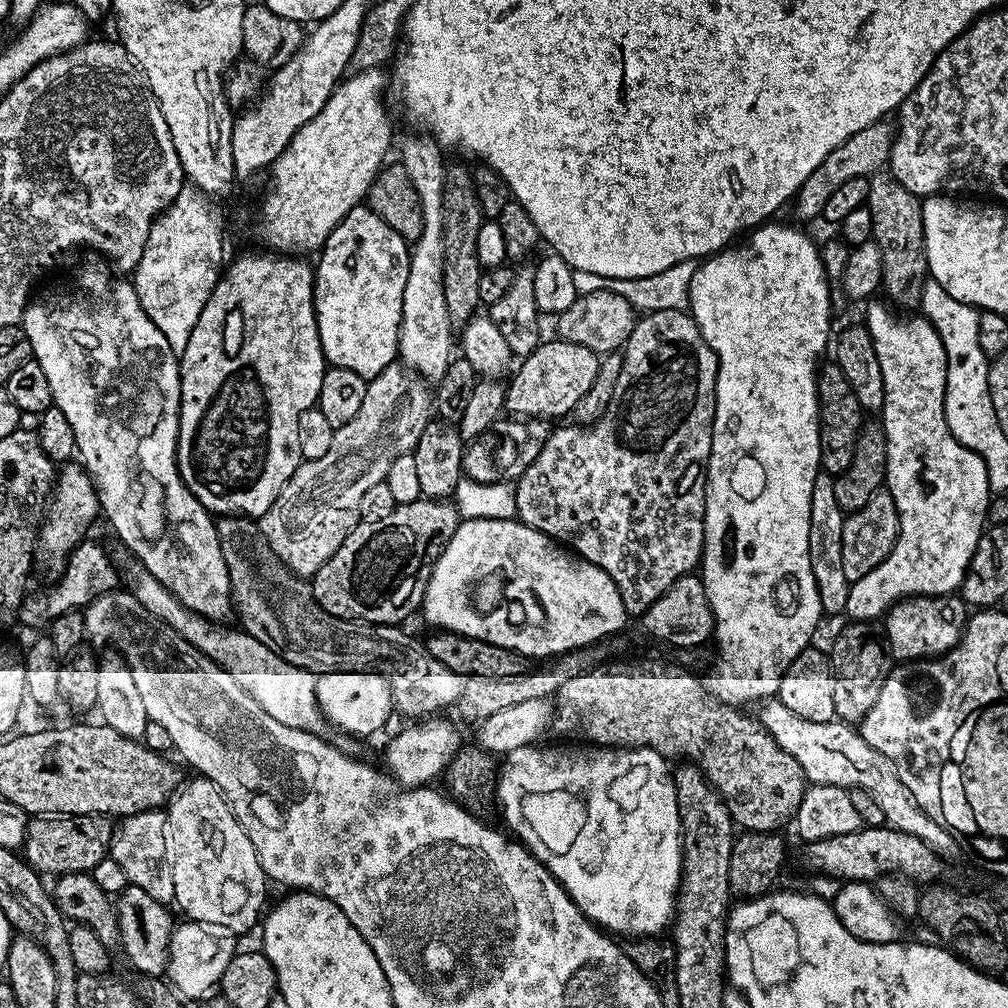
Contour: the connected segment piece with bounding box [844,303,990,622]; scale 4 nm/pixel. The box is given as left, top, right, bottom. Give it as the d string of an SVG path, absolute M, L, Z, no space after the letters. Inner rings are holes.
M871 304L867 305L866 327L878 354L878 366L882 366L886 490L894 498L894 506L898 510L900 533L892 553L873 572L866 574L866 578L858 578L858 582L849 587L844 612L852 615L849 617L856 622L869 619L868 608L887 610L908 596L946 596L955 593L964 581L980 534L985 531L990 503L984 459L956 441L954 434L950 434L950 426L946 426L946 350L942 346L942 338L922 314L895 316L891 307L888 309L880 304Z

